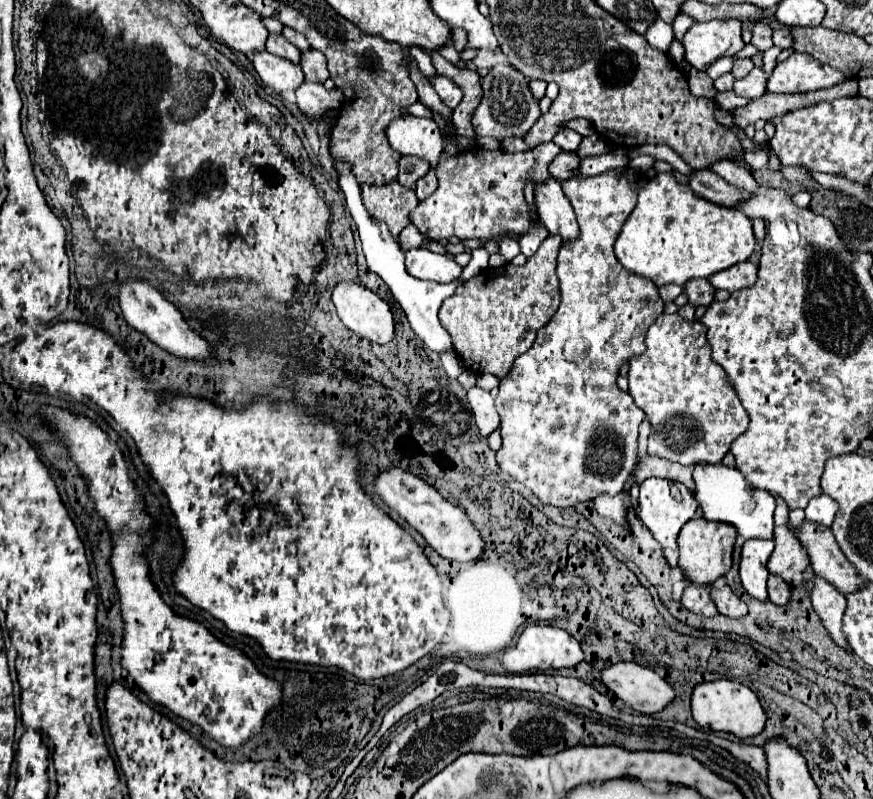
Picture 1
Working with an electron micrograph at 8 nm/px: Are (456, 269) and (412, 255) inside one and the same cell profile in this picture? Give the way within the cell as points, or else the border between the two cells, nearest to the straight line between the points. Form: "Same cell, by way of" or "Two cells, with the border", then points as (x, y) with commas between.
Same cell, by way of (434, 265)

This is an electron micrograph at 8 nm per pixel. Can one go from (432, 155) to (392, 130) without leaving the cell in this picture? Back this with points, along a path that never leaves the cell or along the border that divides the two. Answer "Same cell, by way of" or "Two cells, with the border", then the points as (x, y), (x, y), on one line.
Same cell, by way of (427, 141)

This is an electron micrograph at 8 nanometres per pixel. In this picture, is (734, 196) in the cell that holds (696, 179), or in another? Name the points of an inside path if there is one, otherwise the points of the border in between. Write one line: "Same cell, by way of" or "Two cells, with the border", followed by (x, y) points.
Same cell, by way of (698, 187), (720, 196)

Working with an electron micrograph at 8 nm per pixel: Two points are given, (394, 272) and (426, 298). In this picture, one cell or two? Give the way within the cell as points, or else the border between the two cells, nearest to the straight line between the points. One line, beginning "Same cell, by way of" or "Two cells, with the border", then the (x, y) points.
Same cell, by way of (409, 287)

